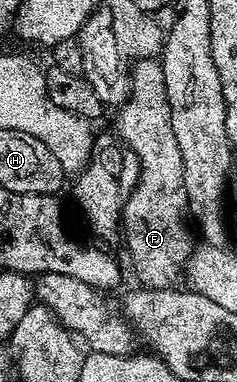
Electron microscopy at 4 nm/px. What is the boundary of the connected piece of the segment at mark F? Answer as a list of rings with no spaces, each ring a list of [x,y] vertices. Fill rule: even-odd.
[[[143,58],[130,67],[130,93],[126,101],[118,107],[119,134],[122,145],[131,150],[139,161],[139,174],[135,187],[126,195],[123,203],[121,233],[127,237],[127,250],[131,253],[131,262],[139,274],[175,274],[179,262],[186,263],[193,253],[193,241],[187,226],[183,223],[183,214],[188,213],[183,179],[183,161],[177,136],[173,136],[169,96],[165,88],[165,72],[162,61]]]

